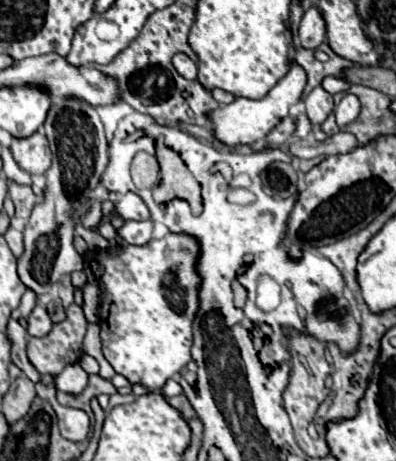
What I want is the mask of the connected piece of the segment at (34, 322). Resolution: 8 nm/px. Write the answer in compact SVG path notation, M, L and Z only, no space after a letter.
M36 306L32 314L28 316L28 326L26 326L30 336L46 336L52 330L52 322L42 306Z

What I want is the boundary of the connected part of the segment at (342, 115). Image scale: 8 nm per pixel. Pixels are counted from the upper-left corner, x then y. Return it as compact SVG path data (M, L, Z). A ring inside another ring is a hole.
M346 94L346 96L342 98L342 102L334 108L336 124L338 124L340 128L344 128L344 126L348 126L350 122L354 122L354 120L358 118L358 114L360 114L360 102L358 102L358 98L356 98L354 94Z

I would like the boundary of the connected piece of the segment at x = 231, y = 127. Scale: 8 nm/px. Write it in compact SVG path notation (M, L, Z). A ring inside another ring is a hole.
M292 64L288 74L260 100L250 100L250 98L236 98L232 104L228 106L220 106L216 110L210 112L212 124L214 124L214 134L220 142L224 142L226 146L238 146L238 144L256 144L260 140L264 140L270 130L274 126L280 124L282 118L288 116L290 108L302 98L306 86L306 70L300 64Z

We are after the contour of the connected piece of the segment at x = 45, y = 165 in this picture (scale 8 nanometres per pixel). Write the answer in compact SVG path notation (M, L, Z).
M40 130L28 138L14 138L10 150L16 164L28 174L44 174L50 168L48 138Z

